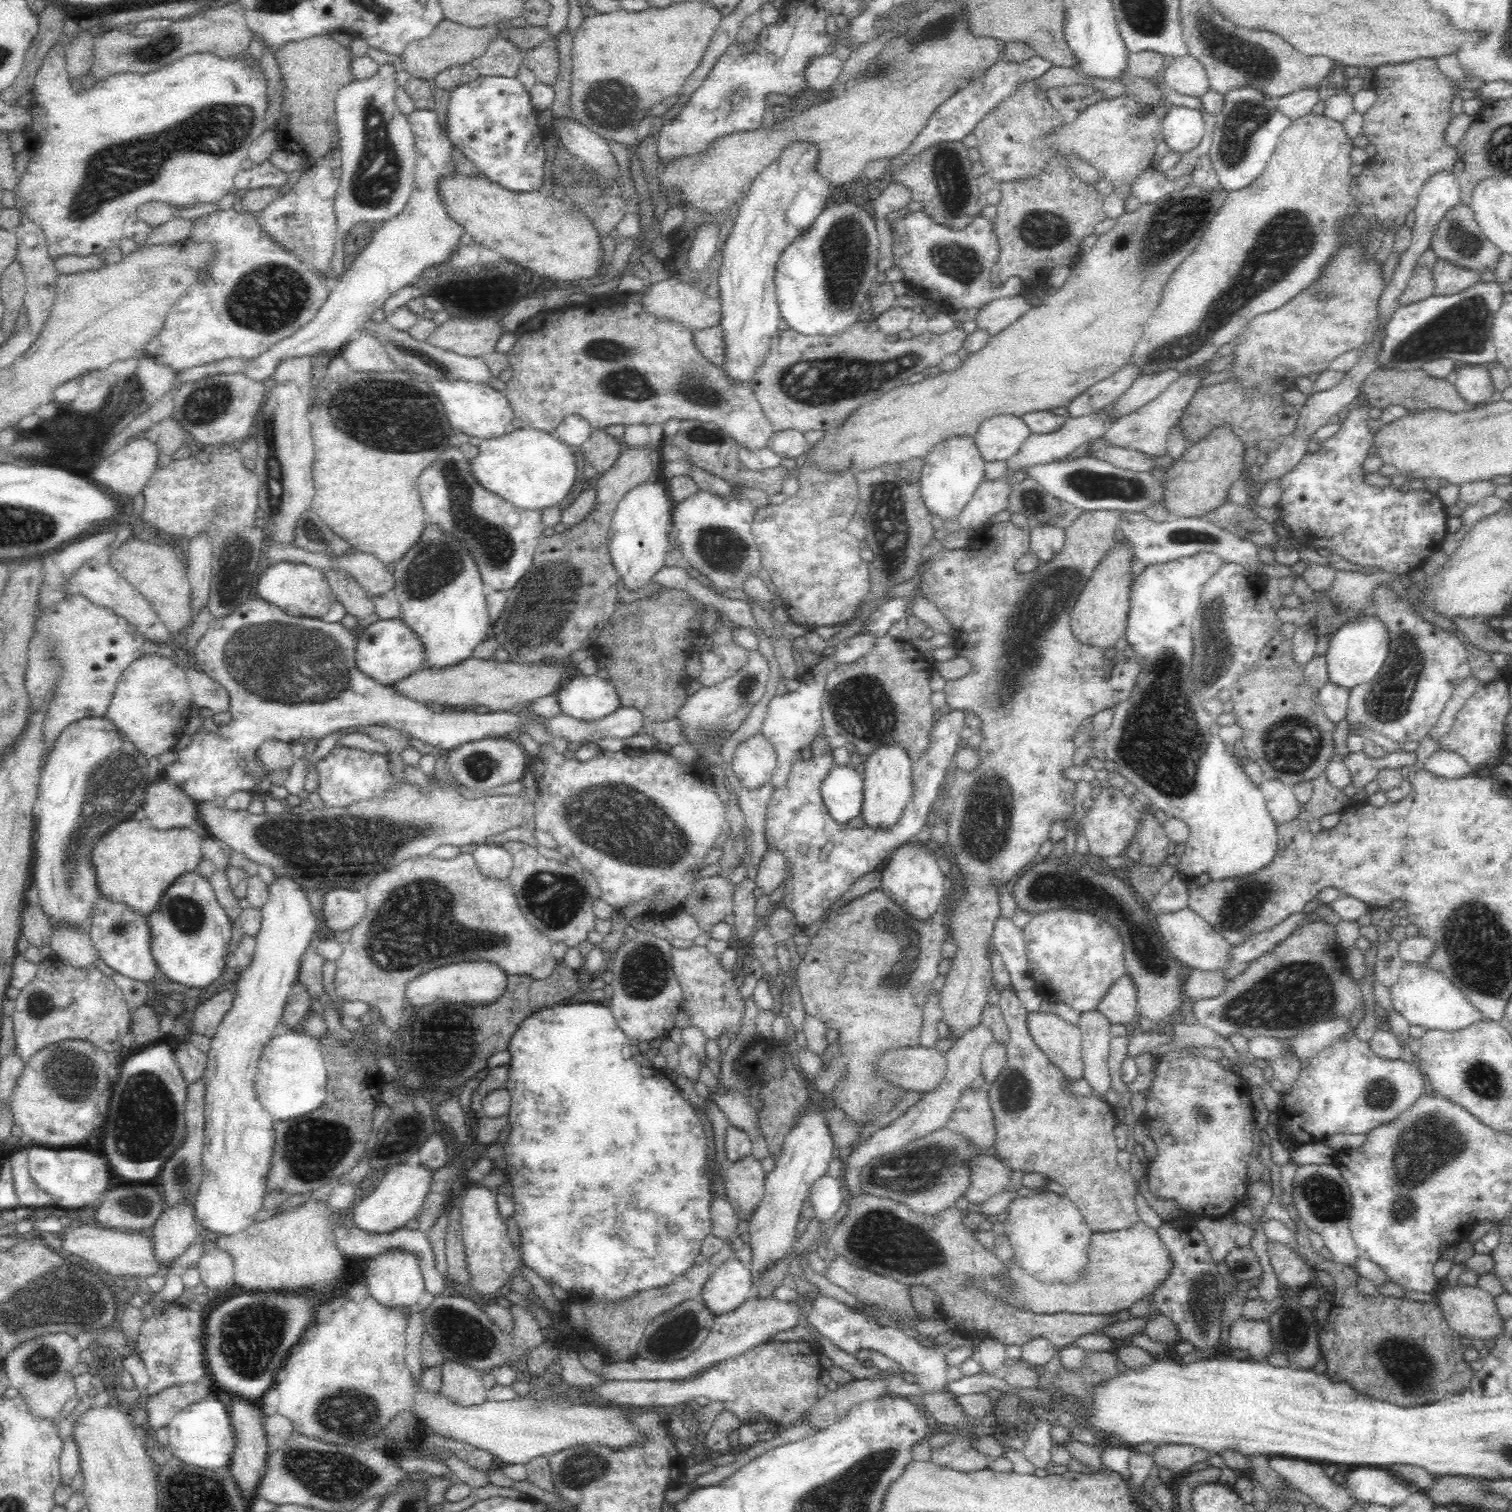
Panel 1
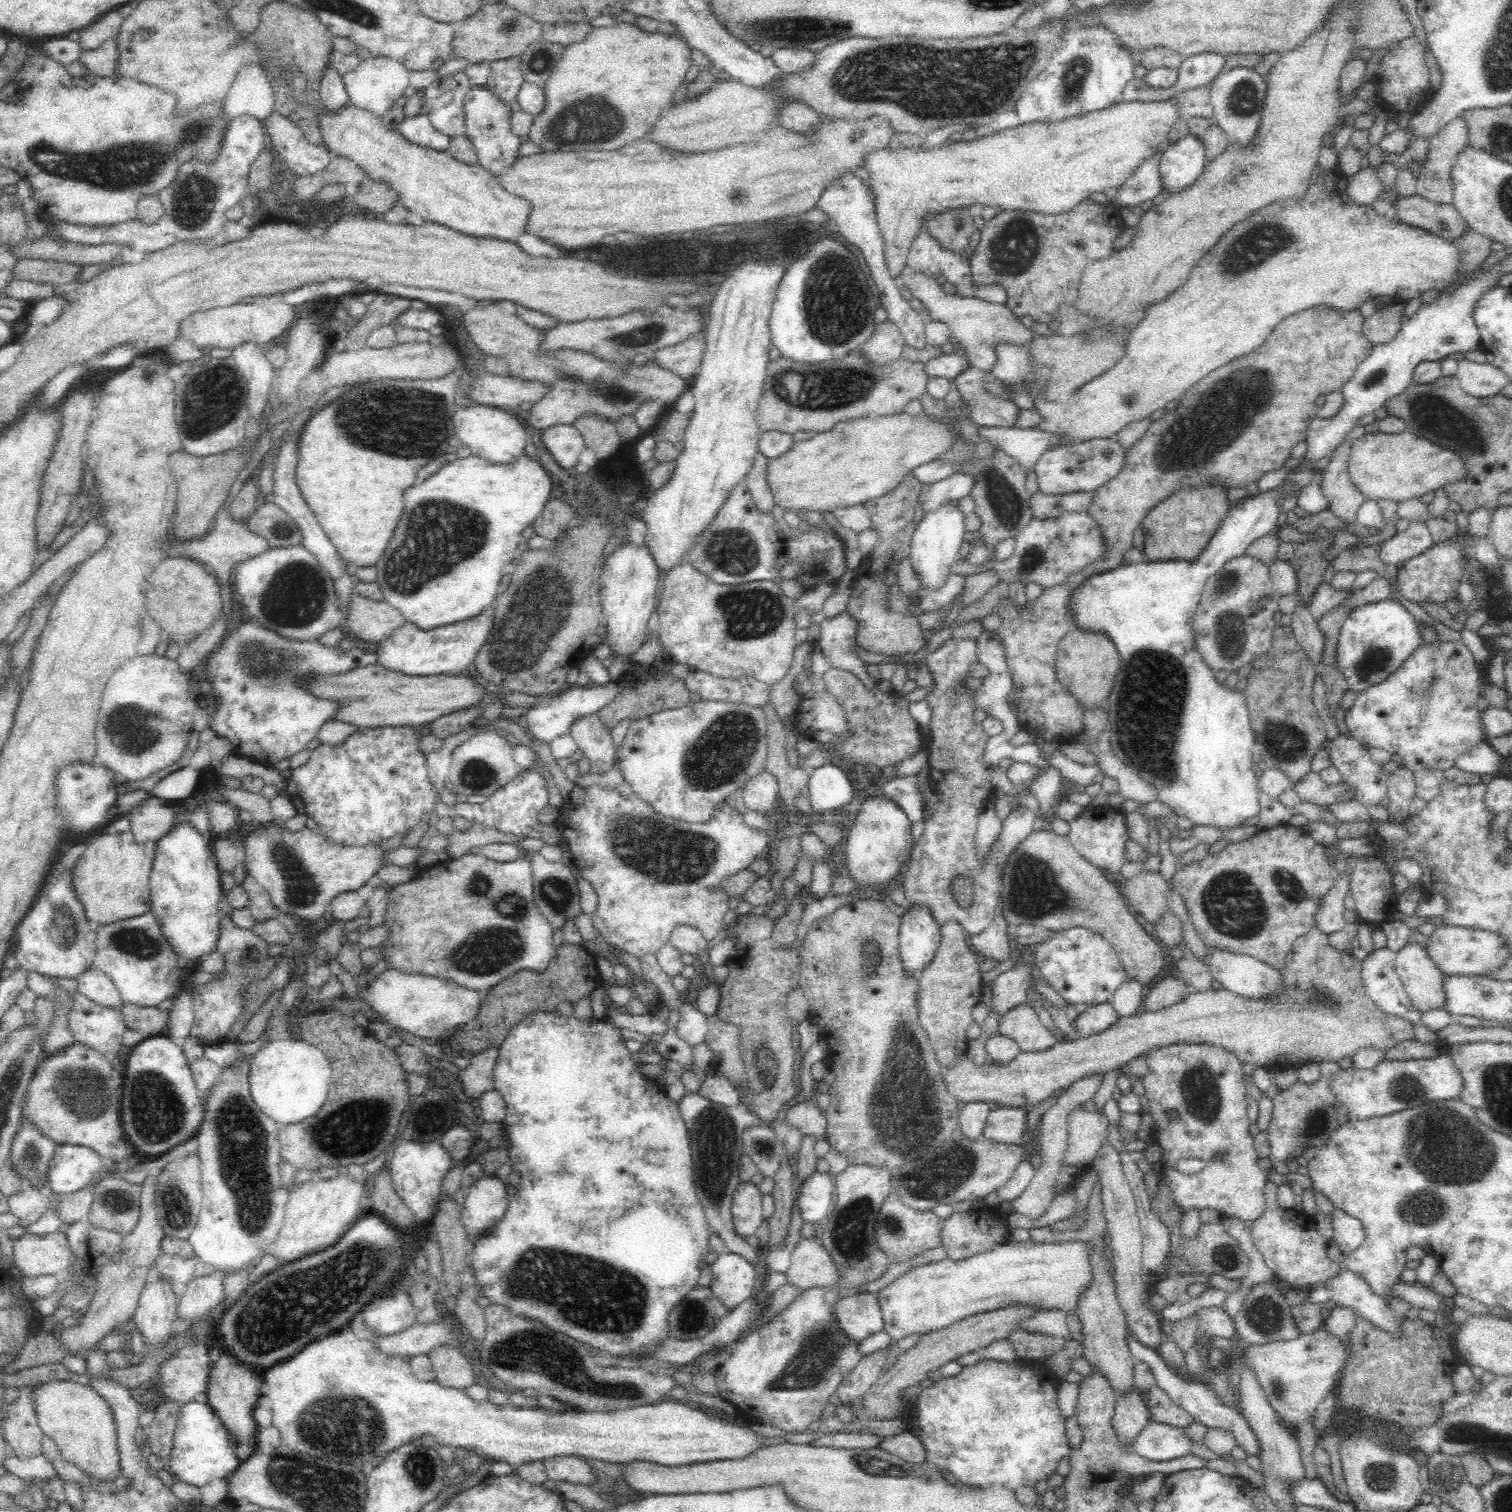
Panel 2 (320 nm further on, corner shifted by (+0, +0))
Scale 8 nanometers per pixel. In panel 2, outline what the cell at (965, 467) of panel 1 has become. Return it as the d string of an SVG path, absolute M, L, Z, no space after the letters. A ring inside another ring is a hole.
M958 500L941 503L940 506L922 516L922 520L918 522L911 536L909 561L914 569L915 585L940 588L946 582L946 578L951 574L952 564L959 558L960 544L964 541L964 534L967 531L965 529L966 519L960 510Z

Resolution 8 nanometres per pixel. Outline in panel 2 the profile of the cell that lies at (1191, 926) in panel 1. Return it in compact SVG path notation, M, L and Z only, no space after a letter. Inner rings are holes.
M1206 946L1204 950L1204 965L1212 975L1214 981L1220 982L1222 989L1245 998L1262 998L1264 995L1276 994L1280 990L1280 973L1278 969L1268 965L1266 962L1232 950L1225 950L1218 946Z

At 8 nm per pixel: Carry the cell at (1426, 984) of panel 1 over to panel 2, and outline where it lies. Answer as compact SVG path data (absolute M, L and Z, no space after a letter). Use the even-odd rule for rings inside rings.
M1409 942L1398 952L1395 970L1412 1008L1420 1014L1430 1010L1448 1012L1447 978L1416 942Z

